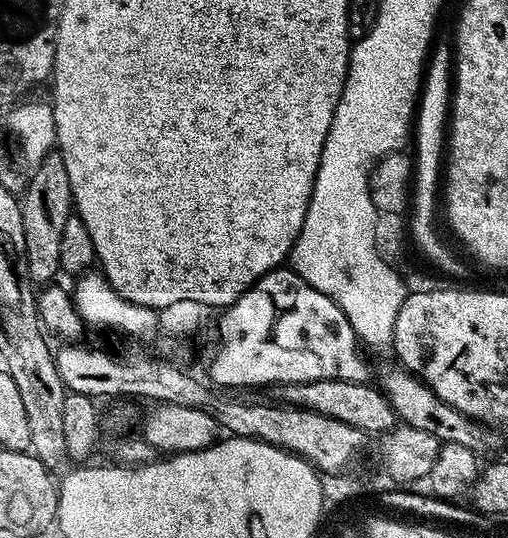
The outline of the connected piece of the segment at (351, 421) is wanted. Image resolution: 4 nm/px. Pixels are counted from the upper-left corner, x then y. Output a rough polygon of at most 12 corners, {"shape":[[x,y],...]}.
{"shape":[[350,380],[281,384],[283,404],[374,437],[396,426],[377,386]]}

